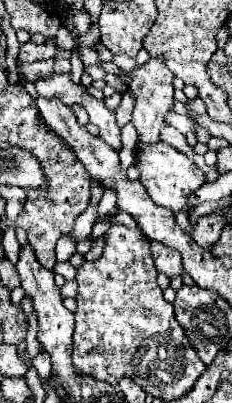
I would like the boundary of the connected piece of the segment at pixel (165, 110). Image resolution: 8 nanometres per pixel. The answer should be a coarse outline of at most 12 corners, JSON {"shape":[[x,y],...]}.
{"shape":[[149,58],[121,80],[135,96],[131,122],[159,142],[175,104],[165,62]]}

